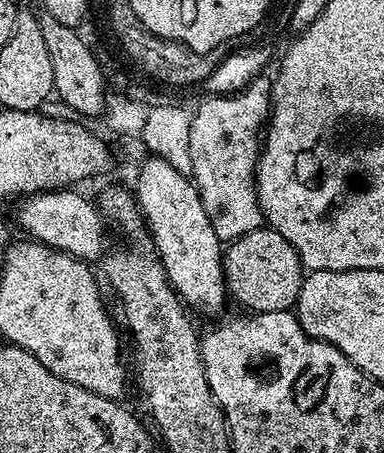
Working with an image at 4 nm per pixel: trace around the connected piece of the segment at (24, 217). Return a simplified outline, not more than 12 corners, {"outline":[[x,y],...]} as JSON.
{"outline":[[76,189],[29,194],[16,219],[75,259],[105,254],[106,220]]}

